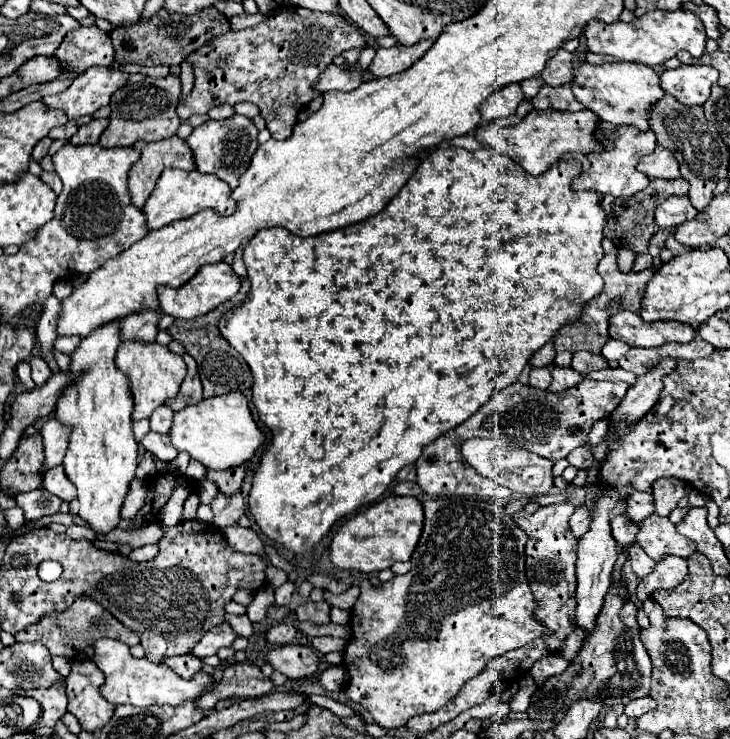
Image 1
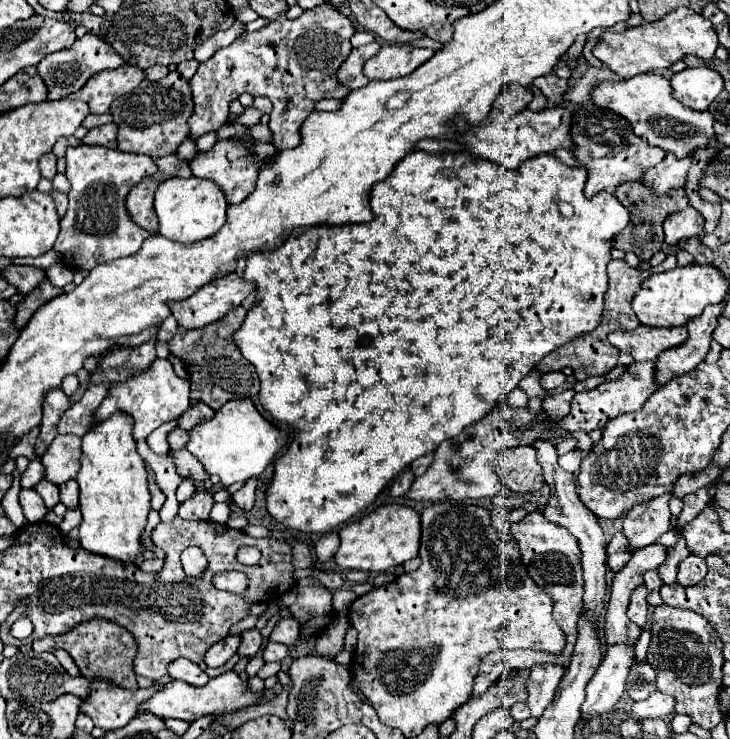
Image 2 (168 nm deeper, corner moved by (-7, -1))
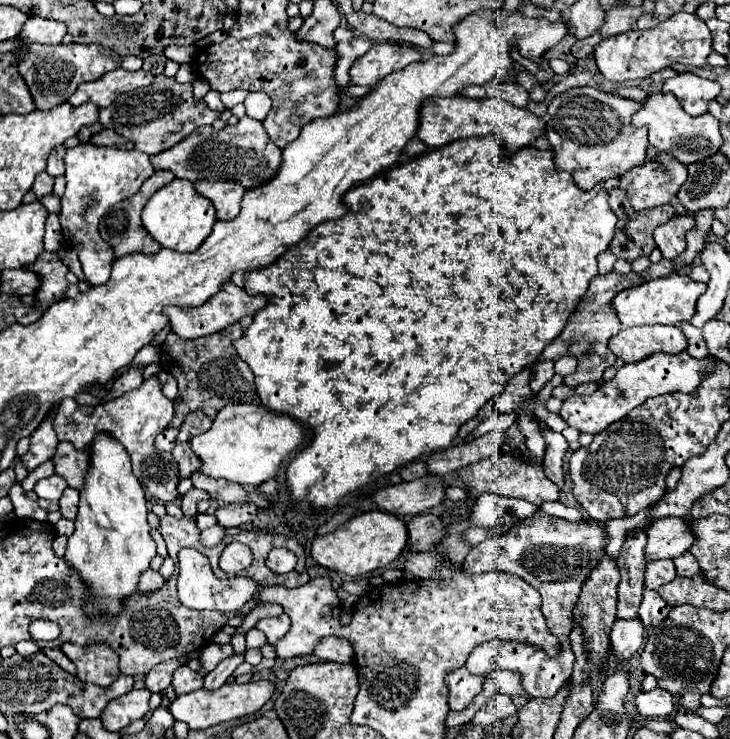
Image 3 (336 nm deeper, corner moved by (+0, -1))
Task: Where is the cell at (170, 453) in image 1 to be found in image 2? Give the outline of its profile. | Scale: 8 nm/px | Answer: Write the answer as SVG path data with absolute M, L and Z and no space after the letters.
M183 449L183 451L173 451L173 455L175 455L177 473L179 473L181 477L189 477L189 479L199 481L199 483L203 483L203 481L209 479L209 477L207 477L207 471L203 471L203 465L199 463L199 459L195 459L187 449Z

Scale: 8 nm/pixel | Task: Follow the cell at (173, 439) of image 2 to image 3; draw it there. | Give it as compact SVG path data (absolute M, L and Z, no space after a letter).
M176 443L172 449L172 455L178 463L178 475L180 477L190 477L194 471L200 469L200 459L196 459L196 455L192 453L188 443Z

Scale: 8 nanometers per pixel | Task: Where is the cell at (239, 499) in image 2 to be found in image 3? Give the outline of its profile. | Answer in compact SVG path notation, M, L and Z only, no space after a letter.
M228 503L224 507L218 507L216 517L224 527L240 527L250 523L256 517L256 511L258 507L252 503Z

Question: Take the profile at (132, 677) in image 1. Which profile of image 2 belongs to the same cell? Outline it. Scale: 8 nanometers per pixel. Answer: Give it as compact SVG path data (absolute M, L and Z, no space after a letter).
M227 671L215 679L209 679L207 685L203 687L193 687L189 683L183 681L171 681L165 685L165 689L157 691L151 699L147 699L141 709L149 711L161 719L171 717L171 719L181 719L181 721L197 721L199 717L211 715L211 717L221 717L227 713L235 713L235 711L243 711L247 707L257 705L263 699L263 693L255 693L249 689L249 685L235 673L235 671Z

